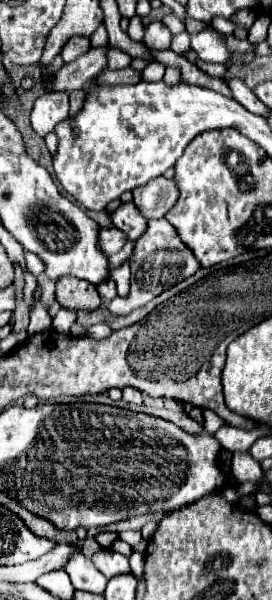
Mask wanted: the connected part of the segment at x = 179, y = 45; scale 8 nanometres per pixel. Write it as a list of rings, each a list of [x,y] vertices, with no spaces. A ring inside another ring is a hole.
[[[179,33],[179,35],[175,35],[175,37],[173,37],[173,43],[171,43],[171,49],[173,49],[175,53],[179,53],[179,55],[185,55],[185,51],[191,49],[187,37],[189,37],[187,33]]]

